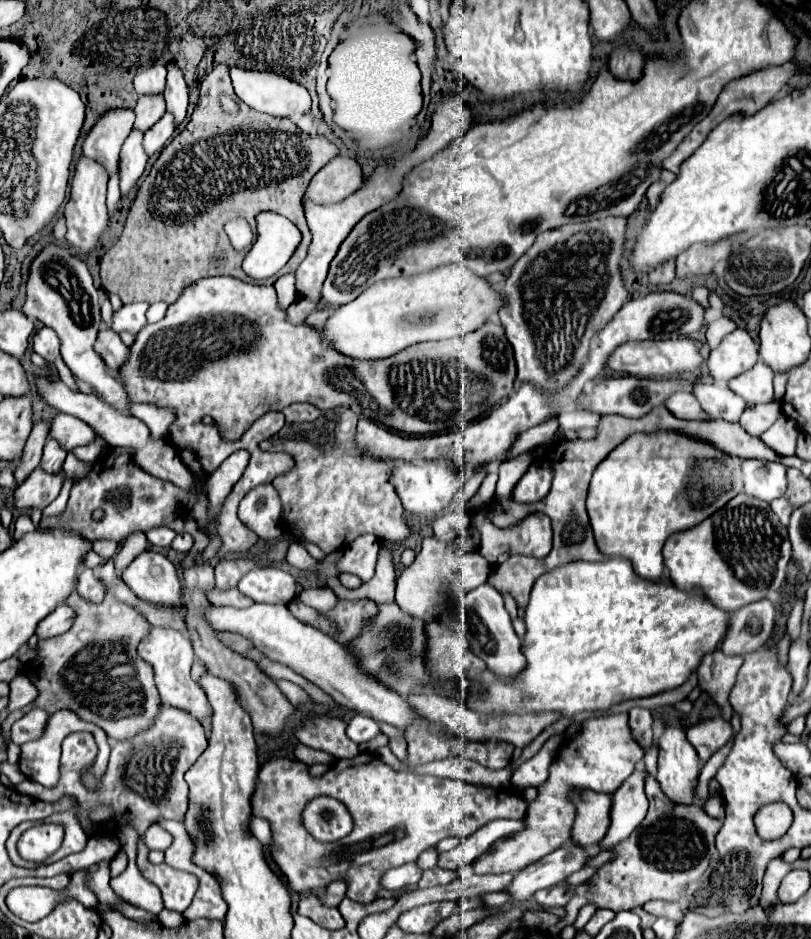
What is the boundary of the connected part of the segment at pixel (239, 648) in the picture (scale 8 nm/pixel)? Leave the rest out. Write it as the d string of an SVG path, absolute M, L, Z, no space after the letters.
M219 632L217 638L219 638L221 642L225 642L227 648L231 648L231 650L235 650L235 652L239 652L239 654L247 652L249 648L253 648L247 638L243 638L243 636L239 636L239 634L233 634L233 632Z

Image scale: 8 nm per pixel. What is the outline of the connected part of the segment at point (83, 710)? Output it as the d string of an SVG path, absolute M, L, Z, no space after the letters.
M73 592L65 600L77 616L73 626L51 640L39 640L37 660L25 664L23 674L39 690L33 704L11 712L3 722L5 746L11 740L11 726L35 706L53 714L57 710L73 710L81 720L93 722L115 740L127 740L137 732L149 728L159 710L159 694L153 682L153 668L137 656L137 644L149 632L149 622L131 606L117 602L111 594L103 604L85 604L85 600Z

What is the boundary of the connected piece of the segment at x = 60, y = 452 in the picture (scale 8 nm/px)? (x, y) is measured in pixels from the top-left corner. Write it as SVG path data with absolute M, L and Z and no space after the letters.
M47 440L45 448L43 448L41 470L49 472L49 474L61 474L61 472L63 472L65 456L67 456L67 452L65 452L55 440Z

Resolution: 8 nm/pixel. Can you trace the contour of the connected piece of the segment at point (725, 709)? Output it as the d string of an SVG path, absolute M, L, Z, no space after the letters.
M715 650L713 654L705 656L699 670L699 688L707 692L713 700L717 700L722 708L721 718L731 720L733 708L728 696L735 684L735 676L743 664L741 656L725 656L721 650Z

